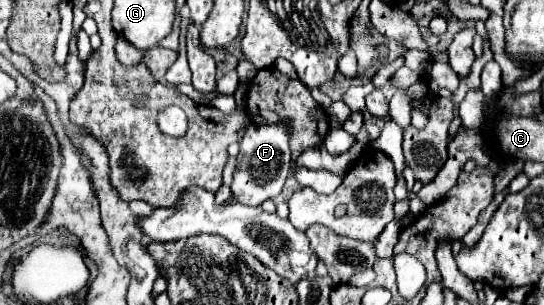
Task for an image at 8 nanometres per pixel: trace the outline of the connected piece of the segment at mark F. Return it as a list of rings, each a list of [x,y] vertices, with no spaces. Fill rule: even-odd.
[[[291,121],[247,127],[247,131],[239,143],[237,167],[233,171],[233,183],[231,183],[231,191],[233,191],[233,197],[237,203],[255,207],[281,193],[283,183],[291,173],[289,139],[291,139]]]

